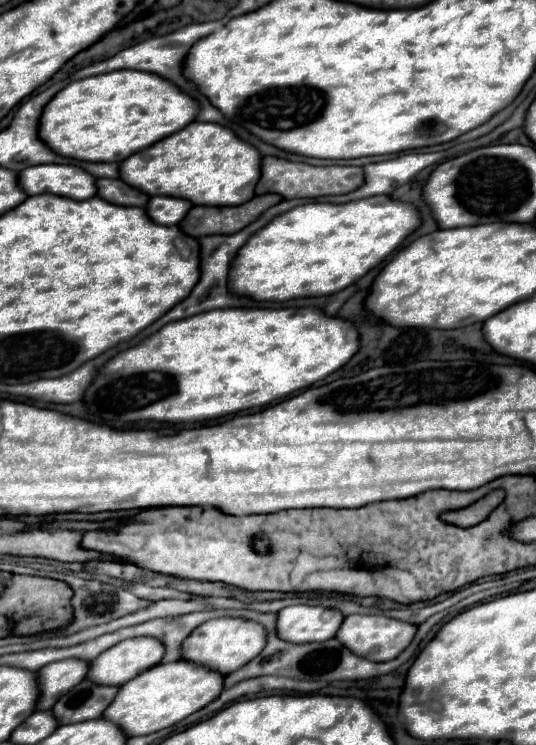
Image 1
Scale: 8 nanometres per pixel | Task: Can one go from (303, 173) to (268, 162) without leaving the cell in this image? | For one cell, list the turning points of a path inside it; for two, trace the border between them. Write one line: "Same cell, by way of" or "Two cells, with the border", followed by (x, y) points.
Same cell, by way of (287, 167)

